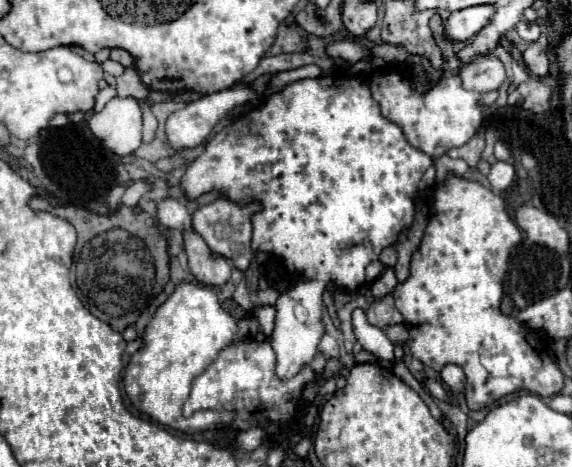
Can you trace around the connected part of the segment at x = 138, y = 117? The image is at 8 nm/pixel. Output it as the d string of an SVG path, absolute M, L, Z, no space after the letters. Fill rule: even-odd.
M112 98L102 112L88 118L96 138L118 156L132 154L142 144L142 104L138 98Z

